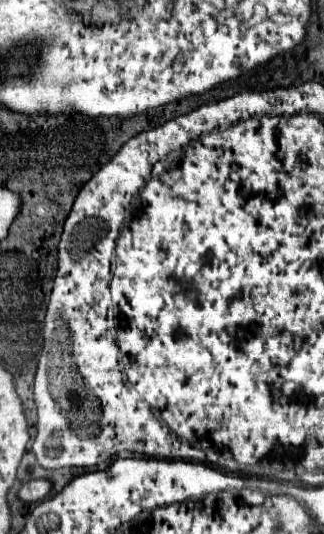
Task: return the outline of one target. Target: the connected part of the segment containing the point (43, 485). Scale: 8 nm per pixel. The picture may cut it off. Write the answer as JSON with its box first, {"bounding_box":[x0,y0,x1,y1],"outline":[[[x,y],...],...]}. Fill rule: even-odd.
{"bounding_box":[19,479,51,503],"outline":[[[33,479],[29,483],[23,483],[21,489],[19,489],[19,497],[27,503],[35,503],[35,501],[41,501],[49,495],[51,491],[51,481],[47,479]]]}

